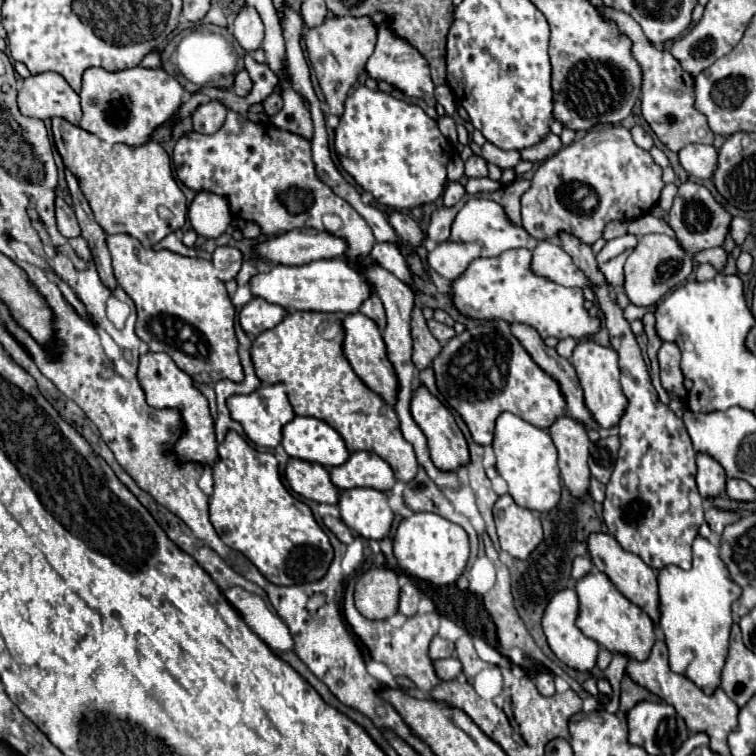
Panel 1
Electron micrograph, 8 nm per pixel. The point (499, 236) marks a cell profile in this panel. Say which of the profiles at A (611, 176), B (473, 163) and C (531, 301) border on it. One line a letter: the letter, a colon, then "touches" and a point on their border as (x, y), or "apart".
A: touches (529, 233)
B: apart
C: touches (492, 256)

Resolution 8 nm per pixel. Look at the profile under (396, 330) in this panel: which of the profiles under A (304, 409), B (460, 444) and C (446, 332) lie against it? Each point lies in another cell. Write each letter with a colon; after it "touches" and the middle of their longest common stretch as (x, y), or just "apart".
A: touches (404, 437)
B: touches (426, 439)
C: apart

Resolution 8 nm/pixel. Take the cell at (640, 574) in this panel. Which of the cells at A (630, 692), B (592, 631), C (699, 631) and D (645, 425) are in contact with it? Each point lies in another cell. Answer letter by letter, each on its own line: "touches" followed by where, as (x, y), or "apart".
A: apart
B: touches (624, 595)
C: touches (658, 598)
D: touches (632, 552)

